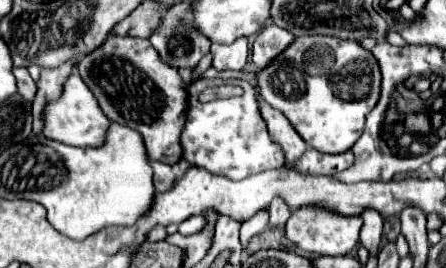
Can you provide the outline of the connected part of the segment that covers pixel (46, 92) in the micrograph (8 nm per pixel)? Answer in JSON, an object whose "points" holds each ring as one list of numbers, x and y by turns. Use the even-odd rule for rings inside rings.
{"points":[[65,63,57,69,41,69,41,79,37,81,37,97,33,101,33,133,41,133,43,127,43,109,49,101,59,99,65,81,71,75,71,63]]}

